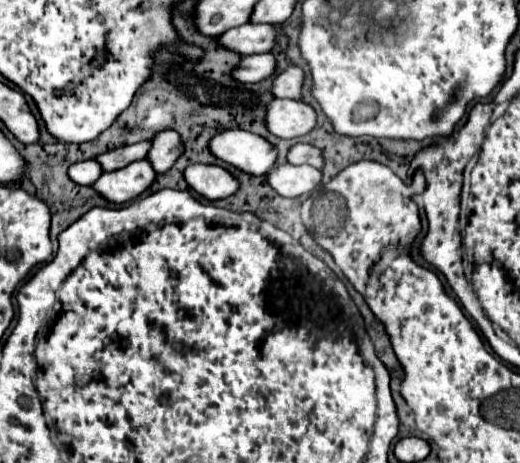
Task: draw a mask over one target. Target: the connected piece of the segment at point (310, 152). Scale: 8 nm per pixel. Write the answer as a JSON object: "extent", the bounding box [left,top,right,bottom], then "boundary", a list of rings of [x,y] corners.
{"extent":[286,142,324,168],"boundary":[[[302,142],[290,146],[286,158],[288,158],[290,164],[308,164],[308,166],[314,166],[314,168],[322,168],[322,164],[324,164],[322,150],[310,146],[310,144],[302,144]]]}

